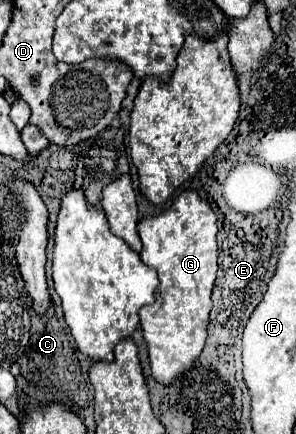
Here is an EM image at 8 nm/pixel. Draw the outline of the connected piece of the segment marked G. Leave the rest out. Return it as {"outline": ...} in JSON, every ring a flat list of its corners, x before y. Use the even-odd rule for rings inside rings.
{"outline":[[194,190,182,192,162,214,138,222,144,244,142,262,158,272,160,286,156,302,140,310,140,324,148,344,152,376,158,384,170,386,196,362,206,346,208,316,212,310,212,286,218,272,216,214]]}

